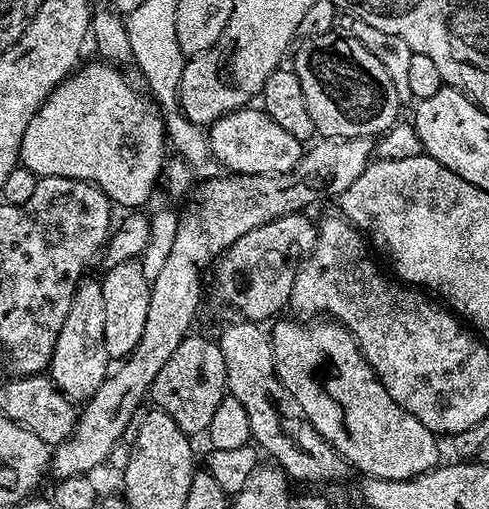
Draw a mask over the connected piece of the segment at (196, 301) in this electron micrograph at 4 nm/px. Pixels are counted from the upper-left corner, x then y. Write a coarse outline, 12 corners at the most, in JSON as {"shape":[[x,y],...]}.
{"shape":[[368,136],[322,138],[290,172],[219,174],[179,215],[140,342],[53,449],[93,473],[191,335],[207,271],[248,230],[337,201]]}

